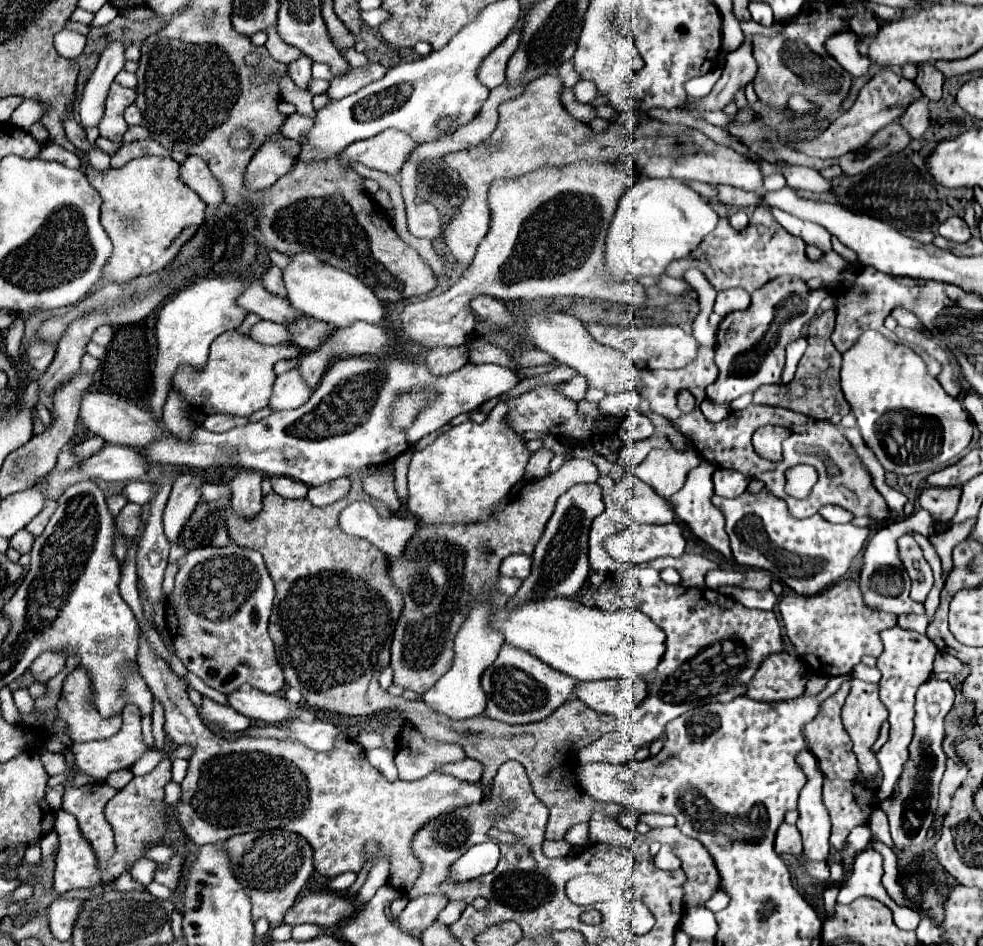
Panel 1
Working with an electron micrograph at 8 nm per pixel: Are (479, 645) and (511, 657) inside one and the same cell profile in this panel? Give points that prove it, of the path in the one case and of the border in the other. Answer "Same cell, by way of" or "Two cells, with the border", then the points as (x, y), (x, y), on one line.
Two cells, with the border (484, 689), (481, 687), (482, 674), (486, 671), (487, 667), (490, 667), (490, 664), (494, 663), (503, 643)

